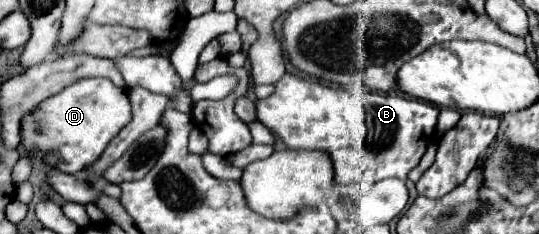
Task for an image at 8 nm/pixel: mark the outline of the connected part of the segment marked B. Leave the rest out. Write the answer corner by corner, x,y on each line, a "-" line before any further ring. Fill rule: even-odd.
285,74
279,82
275,82
275,92
265,98
265,100
257,100
257,120
261,124
265,124
273,136
281,138
283,144
291,150
323,150
331,156
331,162
333,162
333,170
335,170
335,184
375,184
375,182
381,182
385,178
401,178
401,180
407,180
407,174
419,164
421,156
425,154
427,150
427,144
431,142
433,138
433,132
435,132
435,124
437,124
437,116
439,116
439,108
423,102
423,100
415,100
414,97
403,94
400,90
397,90
397,80
395,76
395,88
389,90
389,92
377,92
377,90
371,90
367,88
361,80
353,82
353,84
338,84
339,87
331,88
331,86
323,86
317,79
312,78
299,78
299,76
293,76
293,74

